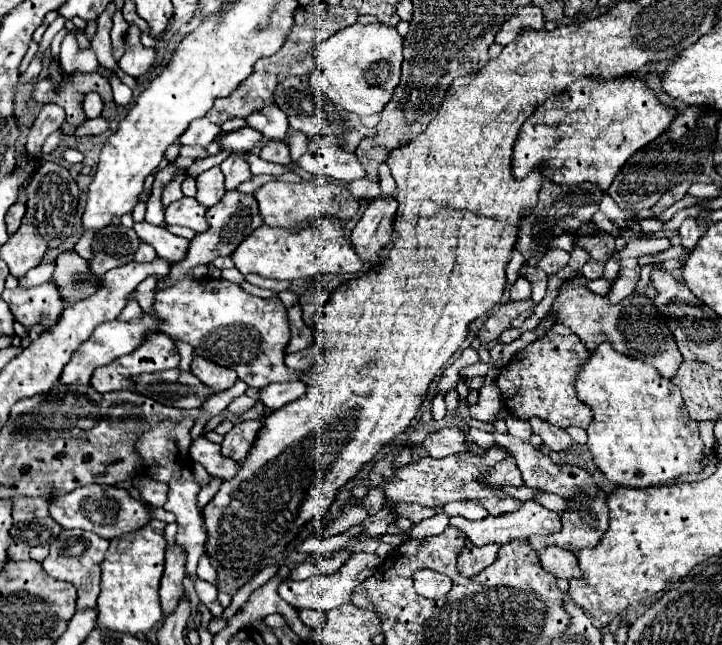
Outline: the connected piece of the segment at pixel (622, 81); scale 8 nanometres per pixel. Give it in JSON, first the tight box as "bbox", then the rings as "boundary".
{"bbox":[512,76,674,190],"boundary":[[[616,76],[616,80],[574,80],[568,90],[560,96],[548,98],[536,112],[524,122],[520,128],[520,138],[514,146],[512,156],[512,172],[516,178],[524,178],[536,164],[542,164],[542,174],[558,184],[578,184],[578,182],[594,182],[602,190],[608,190],[618,170],[624,162],[640,148],[656,140],[668,124],[672,124],[674,108],[664,106],[658,100],[658,94],[648,88],[644,78],[638,76]]]}

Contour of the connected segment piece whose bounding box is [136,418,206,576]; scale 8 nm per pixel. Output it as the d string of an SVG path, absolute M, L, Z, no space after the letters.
M182 418L180 422L160 422L158 426L154 426L152 430L148 430L144 436L140 436L140 440L136 442L136 448L140 452L140 456L144 458L144 472L156 480L168 482L170 484L170 492L168 492L168 502L164 504L164 510L176 514L176 522L178 522L178 534L176 534L176 542L188 552L186 558L186 572L190 576L196 576L196 564L200 554L204 552L204 542L206 542L206 534L202 530L202 518L200 512L196 508L196 494L200 492L200 486L194 482L192 478L192 460L188 456L188 448L190 448L190 428L192 428L192 420L190 418Z

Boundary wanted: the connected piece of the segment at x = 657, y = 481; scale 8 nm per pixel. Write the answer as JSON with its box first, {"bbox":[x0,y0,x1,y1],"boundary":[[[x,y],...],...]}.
{"bbox":[576,344,706,488],"boundary":[[[600,344],[592,352],[588,364],[582,368],[576,380],[576,392],[578,398],[584,400],[584,404],[588,404],[594,412],[594,418],[588,426],[588,448],[594,456],[596,466],[610,482],[626,488],[650,488],[674,482],[684,474],[702,472],[702,462],[706,454],[698,422],[684,416],[680,388],[676,388],[670,380],[662,378],[652,366],[616,352],[610,344]]]}

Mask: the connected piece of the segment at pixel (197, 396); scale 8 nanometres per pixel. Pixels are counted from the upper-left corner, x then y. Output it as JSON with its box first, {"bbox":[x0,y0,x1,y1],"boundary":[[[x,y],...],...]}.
{"bbox":[138,370,214,408],"boundary":[[[164,370],[154,374],[138,376],[138,392],[174,408],[202,408],[204,400],[210,398],[214,392],[204,388],[192,372],[184,370]]]}

